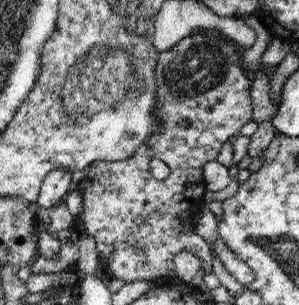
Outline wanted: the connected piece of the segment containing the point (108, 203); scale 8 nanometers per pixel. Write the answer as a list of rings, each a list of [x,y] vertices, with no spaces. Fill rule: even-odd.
[[[196,30],[171,50],[161,53],[155,72],[159,84],[158,112],[164,118],[161,134],[149,138],[133,157],[114,163],[95,161],[85,168],[84,178],[79,184],[82,212],[77,220],[85,227],[89,238],[93,238],[100,264],[109,277],[131,283],[176,276],[174,258],[183,251],[195,253],[200,258],[200,269],[205,275],[214,274],[213,253],[207,241],[193,230],[193,220],[198,210],[204,206],[207,192],[202,175],[205,163],[217,161],[222,146],[229,139],[237,137],[241,128],[252,120],[252,83],[240,58],[241,52],[242,49],[237,44],[220,34]],[[155,158],[165,162],[170,169],[170,174],[163,180],[153,178],[149,172],[149,162]]]

